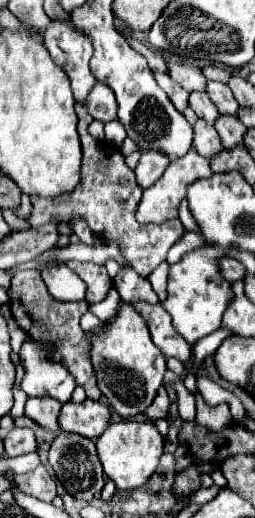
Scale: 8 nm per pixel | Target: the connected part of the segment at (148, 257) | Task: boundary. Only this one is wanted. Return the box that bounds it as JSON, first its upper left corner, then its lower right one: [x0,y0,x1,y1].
[29,103,183,305]

